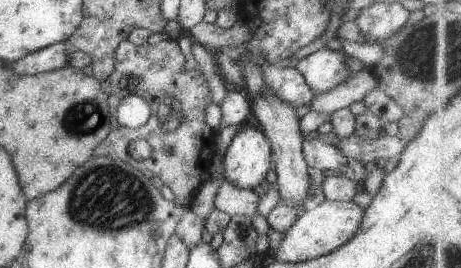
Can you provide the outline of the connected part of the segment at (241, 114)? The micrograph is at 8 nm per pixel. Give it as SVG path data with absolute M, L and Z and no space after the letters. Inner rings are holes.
M229 88L227 96L223 98L223 102L219 104L221 110L221 125L215 130L221 131L227 126L242 126L251 117L251 104L249 104L250 95L246 90L241 88Z

